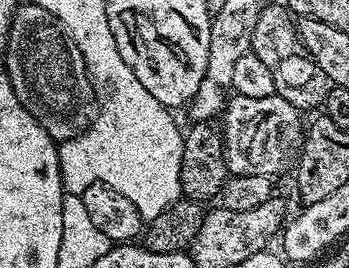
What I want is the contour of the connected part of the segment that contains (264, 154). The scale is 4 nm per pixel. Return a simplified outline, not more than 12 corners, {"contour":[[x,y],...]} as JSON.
{"contour":[[279,96],[228,98],[232,176],[276,178],[303,145],[302,110]]}

